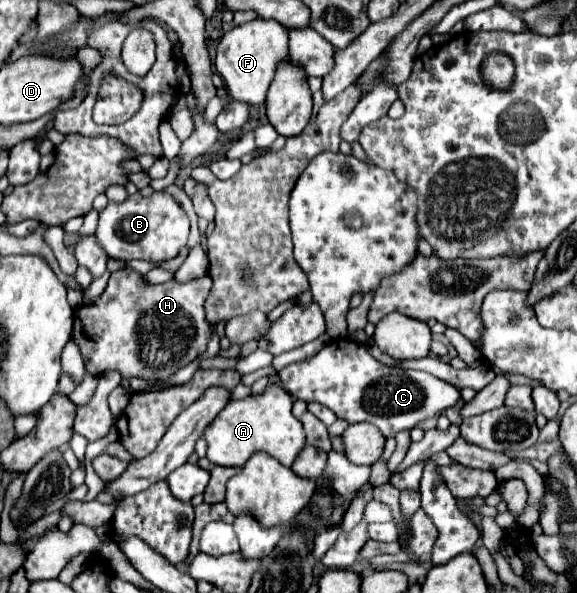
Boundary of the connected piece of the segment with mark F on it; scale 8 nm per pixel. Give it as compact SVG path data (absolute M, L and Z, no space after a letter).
M252 20L240 28L226 32L220 38L216 50L216 72L222 76L228 94L248 106L260 106L266 102L266 92L274 80L276 68L288 62L288 32L276 20Z

